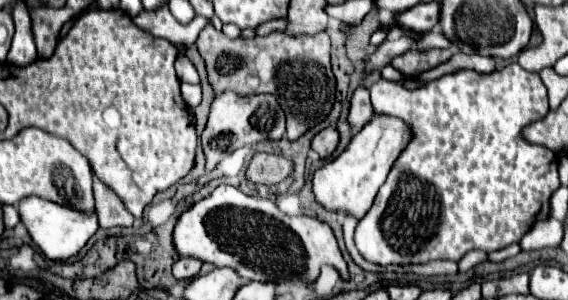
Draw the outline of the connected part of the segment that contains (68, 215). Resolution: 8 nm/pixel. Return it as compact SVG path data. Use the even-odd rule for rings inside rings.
M24 198L18 204L18 212L20 212L20 220L26 226L32 242L42 250L42 254L48 260L58 260L58 262L66 262L70 258L74 258L84 244L90 240L90 236L98 230L98 220L96 214L86 216L86 214L78 214L76 210L58 206L54 202L46 202L42 198Z

